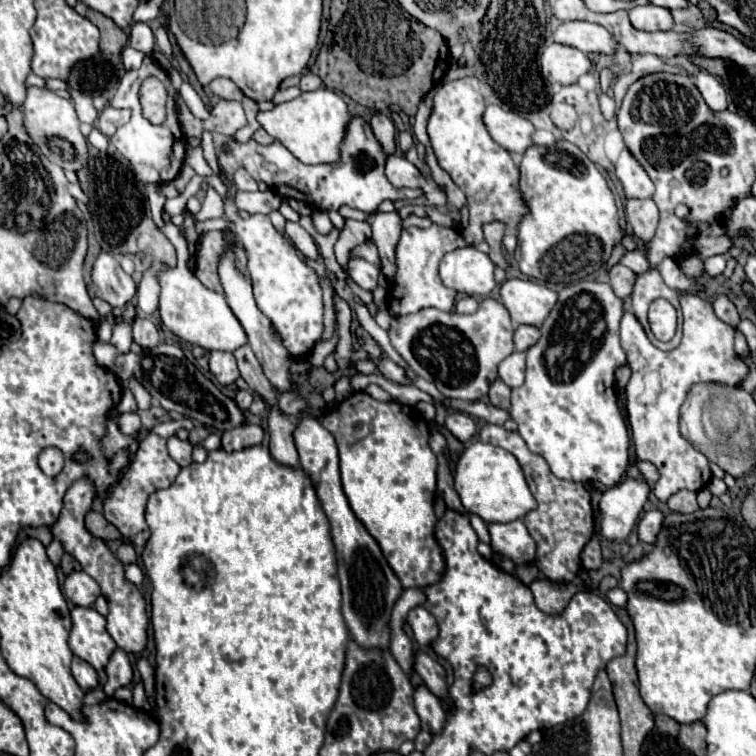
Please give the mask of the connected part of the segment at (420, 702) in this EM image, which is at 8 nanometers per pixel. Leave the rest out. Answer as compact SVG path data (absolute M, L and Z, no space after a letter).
M422 685L414 691L414 705L416 705L416 713L422 719L422 729L432 735L442 733L446 725L446 715L444 715L440 699Z

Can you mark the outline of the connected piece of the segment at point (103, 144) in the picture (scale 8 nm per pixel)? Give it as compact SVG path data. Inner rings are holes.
M94 128L88 136L89 143L99 149L104 151L108 147L109 139L105 137L98 129Z

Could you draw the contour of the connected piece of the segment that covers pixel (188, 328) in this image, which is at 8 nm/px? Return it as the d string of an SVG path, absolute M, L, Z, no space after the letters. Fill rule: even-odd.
M146 184L148 207L153 221L162 229L162 233L170 239L170 243L176 247L178 251L178 267L176 269L168 269L160 275L160 317L162 323L180 339L188 341L190 345L200 345L208 351L236 351L238 347L248 343L248 337L240 325L240 321L236 319L236 315L232 313L232 309L226 303L226 297L206 289L194 273L188 271L186 263L188 263L188 249L186 249L186 239L182 235L182 229L165 223L162 220L162 209L164 208L166 197L162 192L160 185Z

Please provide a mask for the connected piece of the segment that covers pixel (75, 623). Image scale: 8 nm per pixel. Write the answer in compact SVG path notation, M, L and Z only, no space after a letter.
M94 607L72 609L70 649L94 669L104 669L116 651L116 643L106 631L106 619Z

